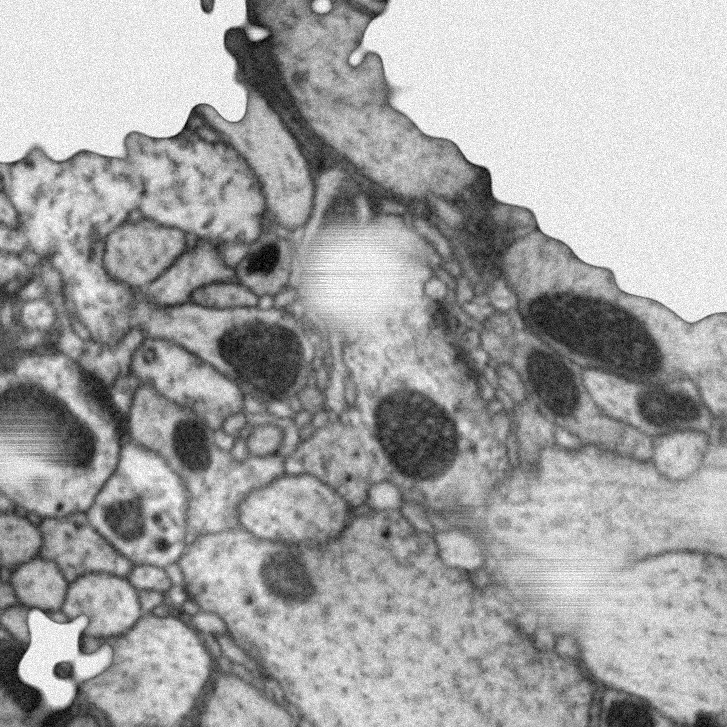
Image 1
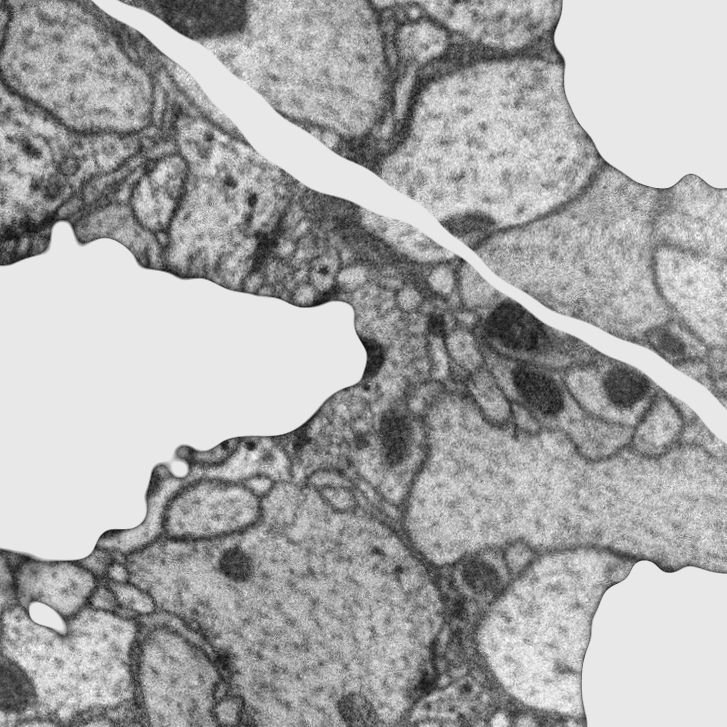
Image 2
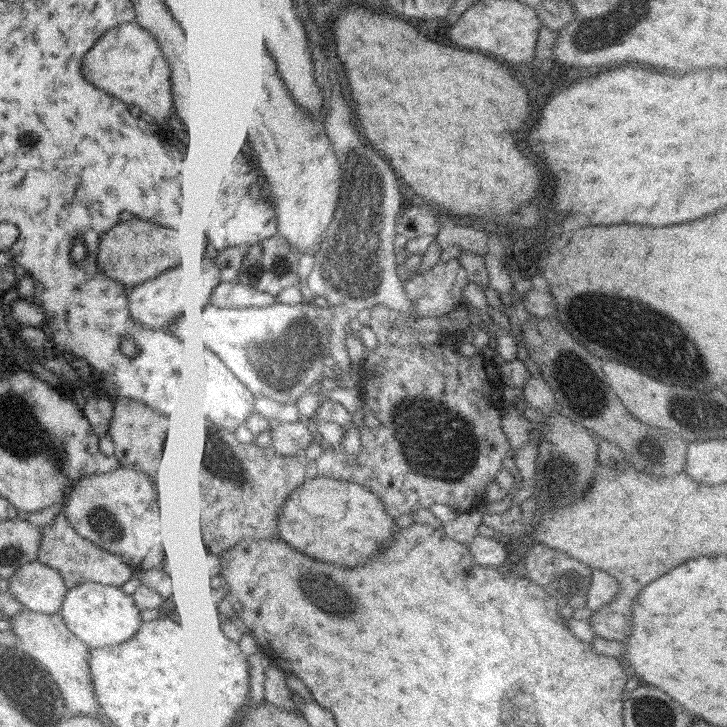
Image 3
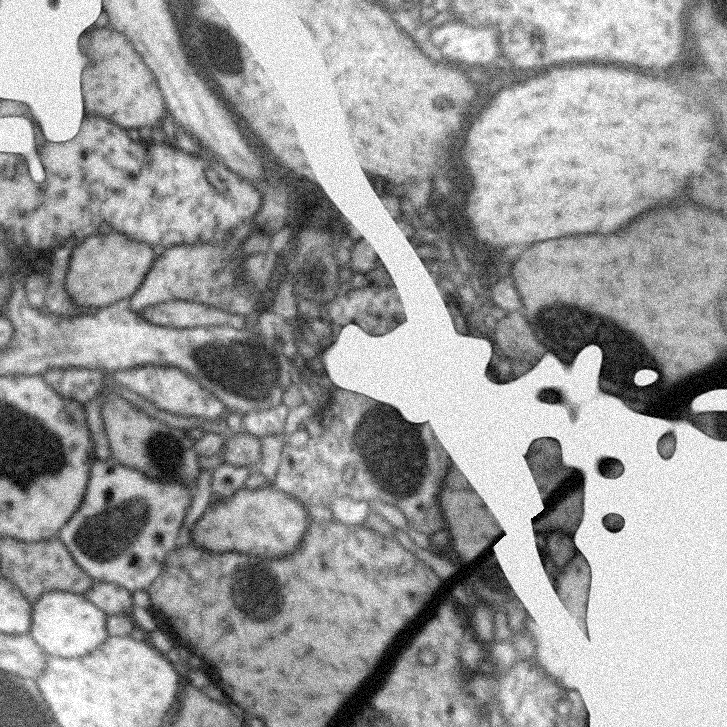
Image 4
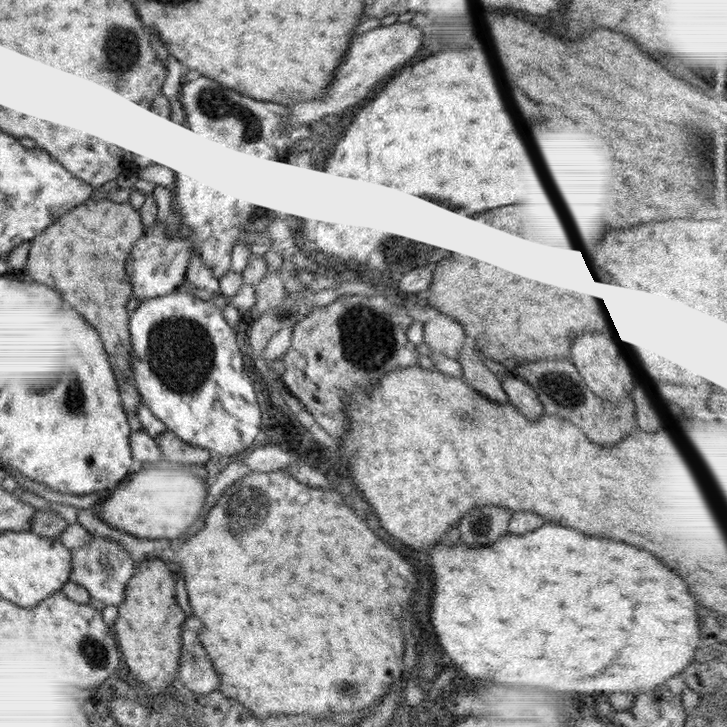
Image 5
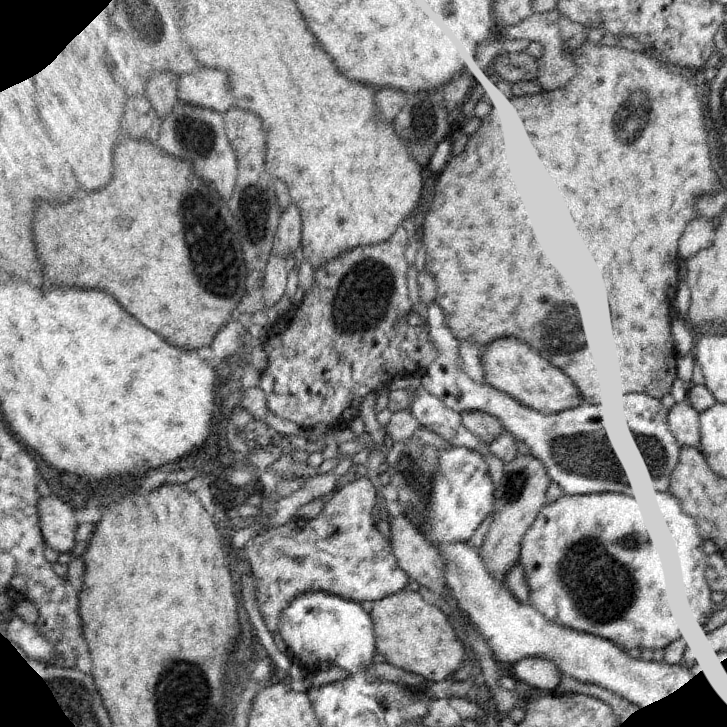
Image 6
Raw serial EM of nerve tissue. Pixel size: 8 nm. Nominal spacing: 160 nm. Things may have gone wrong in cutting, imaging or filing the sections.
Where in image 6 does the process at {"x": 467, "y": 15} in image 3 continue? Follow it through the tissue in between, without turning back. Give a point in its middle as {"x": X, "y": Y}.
{"x": 58, "y": 524}

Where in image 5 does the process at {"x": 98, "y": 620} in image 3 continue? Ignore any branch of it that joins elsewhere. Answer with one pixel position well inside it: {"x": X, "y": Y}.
{"x": 23, "y": 568}

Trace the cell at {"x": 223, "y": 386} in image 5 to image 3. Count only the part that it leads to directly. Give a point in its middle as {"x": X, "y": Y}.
{"x": 65, "y": 159}

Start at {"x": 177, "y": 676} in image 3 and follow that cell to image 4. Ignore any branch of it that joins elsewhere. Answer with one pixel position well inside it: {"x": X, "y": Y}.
{"x": 118, "y": 698}

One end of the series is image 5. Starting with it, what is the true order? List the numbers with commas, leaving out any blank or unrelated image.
5, 2, 6, 4, 1, 3

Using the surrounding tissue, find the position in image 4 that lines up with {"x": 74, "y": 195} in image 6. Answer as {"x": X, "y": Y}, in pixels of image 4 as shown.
{"x": 702, "y": 271}

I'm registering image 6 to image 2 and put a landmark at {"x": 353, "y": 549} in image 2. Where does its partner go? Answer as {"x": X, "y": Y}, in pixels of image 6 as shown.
{"x": 463, "y": 267}

